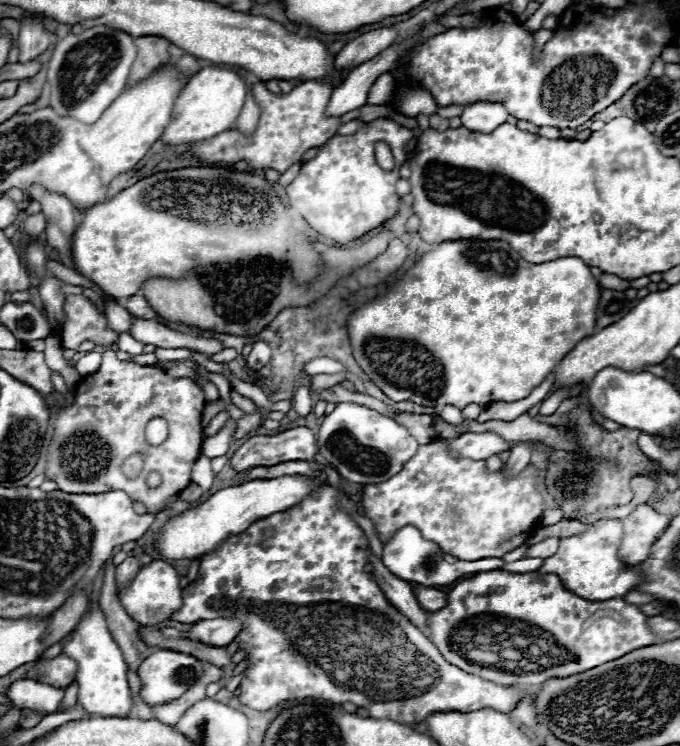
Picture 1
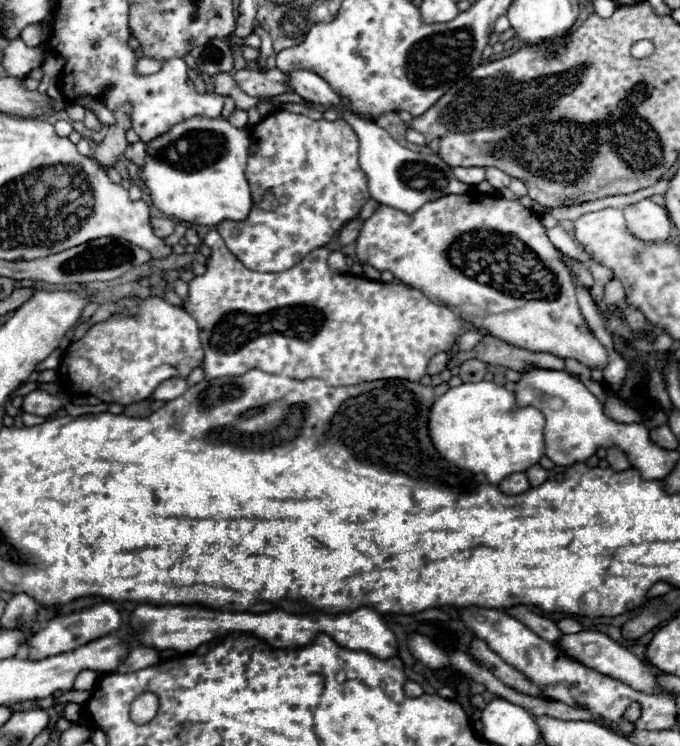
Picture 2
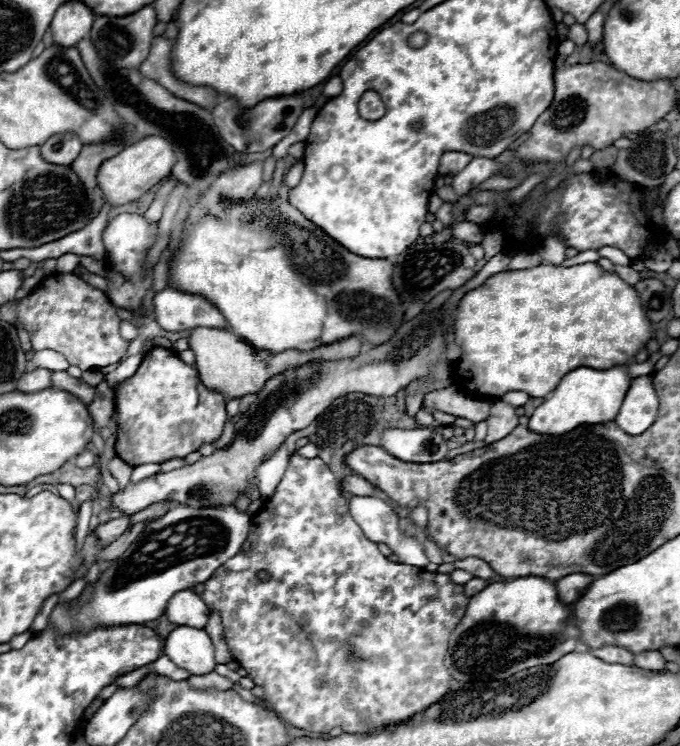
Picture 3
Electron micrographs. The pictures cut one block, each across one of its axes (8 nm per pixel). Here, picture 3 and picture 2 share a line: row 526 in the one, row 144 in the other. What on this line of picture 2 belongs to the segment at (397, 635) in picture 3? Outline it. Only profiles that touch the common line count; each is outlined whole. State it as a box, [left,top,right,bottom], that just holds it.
[216,110,370,272]

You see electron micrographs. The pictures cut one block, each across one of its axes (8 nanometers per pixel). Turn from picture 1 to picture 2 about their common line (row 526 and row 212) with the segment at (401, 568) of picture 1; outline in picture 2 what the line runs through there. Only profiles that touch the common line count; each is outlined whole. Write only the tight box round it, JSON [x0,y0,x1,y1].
[342,112,468,214]

